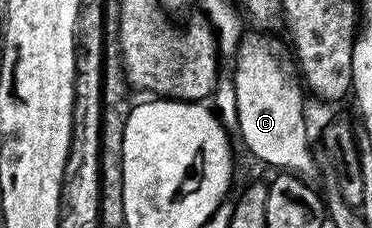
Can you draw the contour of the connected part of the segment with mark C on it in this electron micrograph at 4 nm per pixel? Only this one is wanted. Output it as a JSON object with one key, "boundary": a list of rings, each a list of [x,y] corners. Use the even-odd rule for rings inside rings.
{"boundary":[[[255,29],[244,32],[242,42],[236,48],[235,75],[232,74],[231,77],[234,92],[237,95],[236,130],[239,130],[244,145],[255,158],[267,165],[279,167],[275,169],[298,175],[307,183],[316,184],[320,180],[321,170],[317,166],[314,150],[309,149],[309,133],[303,107],[303,95],[298,85],[283,69],[283,65],[272,47],[267,43],[260,43],[263,39],[262,35],[264,35],[262,32]]]}

